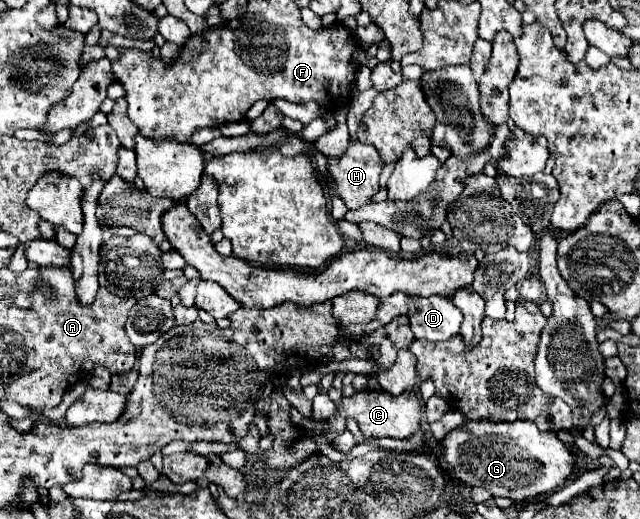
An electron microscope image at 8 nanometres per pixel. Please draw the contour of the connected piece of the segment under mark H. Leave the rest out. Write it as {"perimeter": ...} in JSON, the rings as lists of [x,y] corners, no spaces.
{"perimeter":[[[352,141],[340,157],[328,159],[328,179],[348,209],[360,209],[378,193],[382,159],[372,145]]]}

